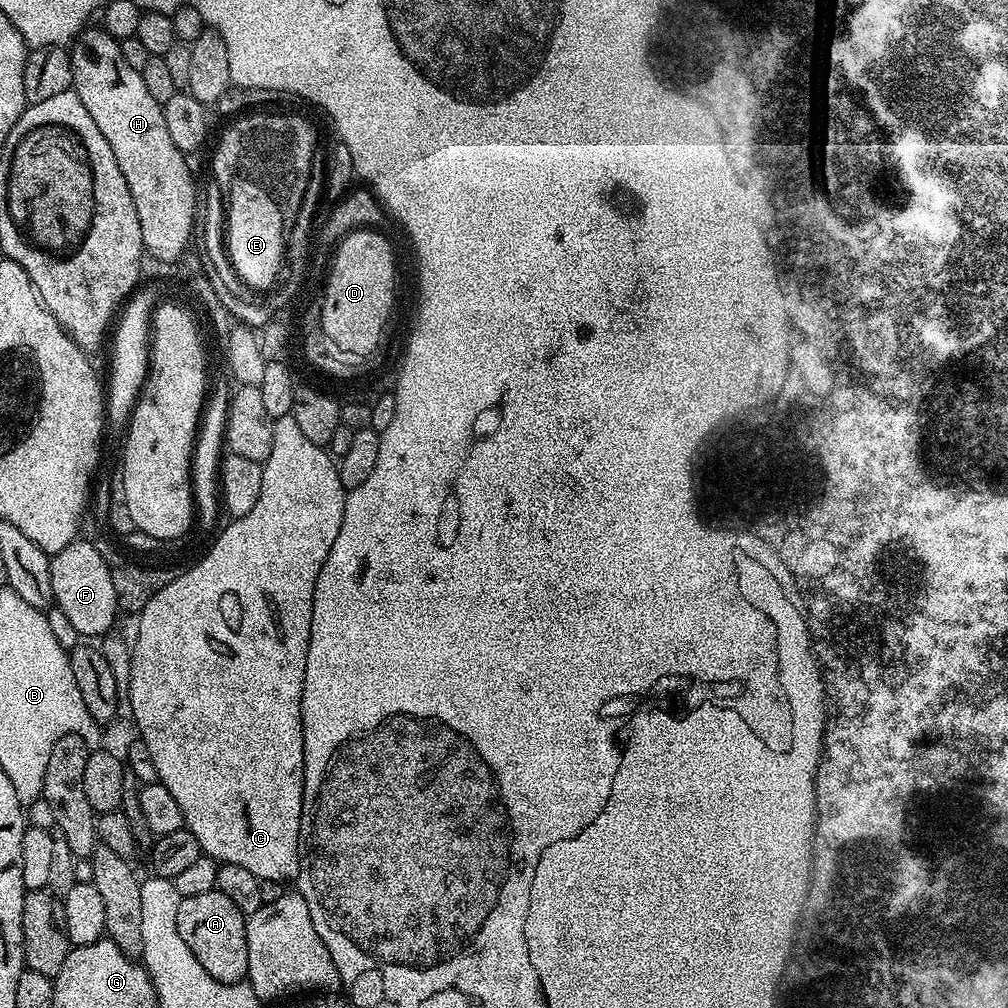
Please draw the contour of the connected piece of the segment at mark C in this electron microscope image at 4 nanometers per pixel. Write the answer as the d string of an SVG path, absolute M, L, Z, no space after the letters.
M291 414L275 417L272 426L270 458L263 463L262 494L250 514L235 517L220 532L220 537L212 544L212 549L193 568L184 568L180 576L163 586L138 613L136 641L131 641L132 665L130 666L130 690L127 700L132 707L131 723L136 723L139 739L144 741L146 750L154 762L154 770L159 784L166 786L178 802L178 810L184 815L184 827L198 838L200 851L220 864L246 866L250 874L259 880L295 881L300 875L300 819L304 805L304 727L302 726L302 690L306 678L306 654L310 642L312 607L318 582L318 570L342 530L344 517L344 497L346 489L340 481L337 461L321 445L310 442L306 434L294 422Z

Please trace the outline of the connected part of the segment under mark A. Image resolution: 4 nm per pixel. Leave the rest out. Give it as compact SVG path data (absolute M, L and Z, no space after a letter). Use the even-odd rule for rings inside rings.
M221 892L194 894L181 899L176 911L178 934L190 946L190 954L202 962L202 970L223 984L239 984L248 974L248 947L246 930L248 922L242 910Z

